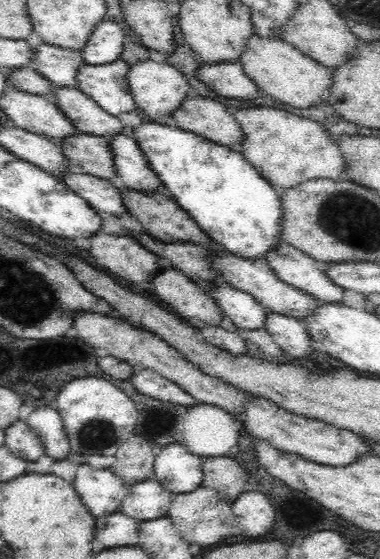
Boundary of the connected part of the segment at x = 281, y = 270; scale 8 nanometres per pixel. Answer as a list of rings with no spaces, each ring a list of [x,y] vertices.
[[[284,241],[266,254],[266,261],[285,284],[311,294],[322,304],[343,304],[344,289],[327,276],[327,264]]]

